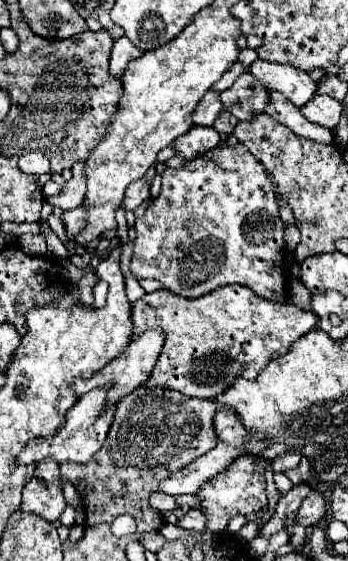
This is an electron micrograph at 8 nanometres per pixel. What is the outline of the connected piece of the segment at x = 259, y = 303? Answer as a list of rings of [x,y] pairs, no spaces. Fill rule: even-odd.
[[[238,284],[222,286],[196,300],[176,298],[168,290],[156,290],[144,294],[134,306],[146,306],[146,320],[140,320],[146,326],[134,326],[134,336],[152,326],[166,330],[166,344],[146,386],[174,388],[208,400],[222,394],[232,378],[258,378],[260,370],[272,358],[284,356],[292,342],[318,324],[318,316],[312,310],[304,312],[290,302],[266,300]]]

